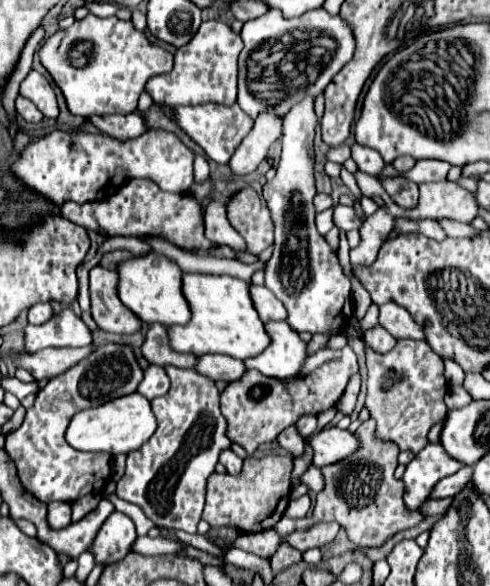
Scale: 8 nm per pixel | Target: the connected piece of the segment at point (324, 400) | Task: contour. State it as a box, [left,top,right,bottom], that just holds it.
[221,346,357,456]

